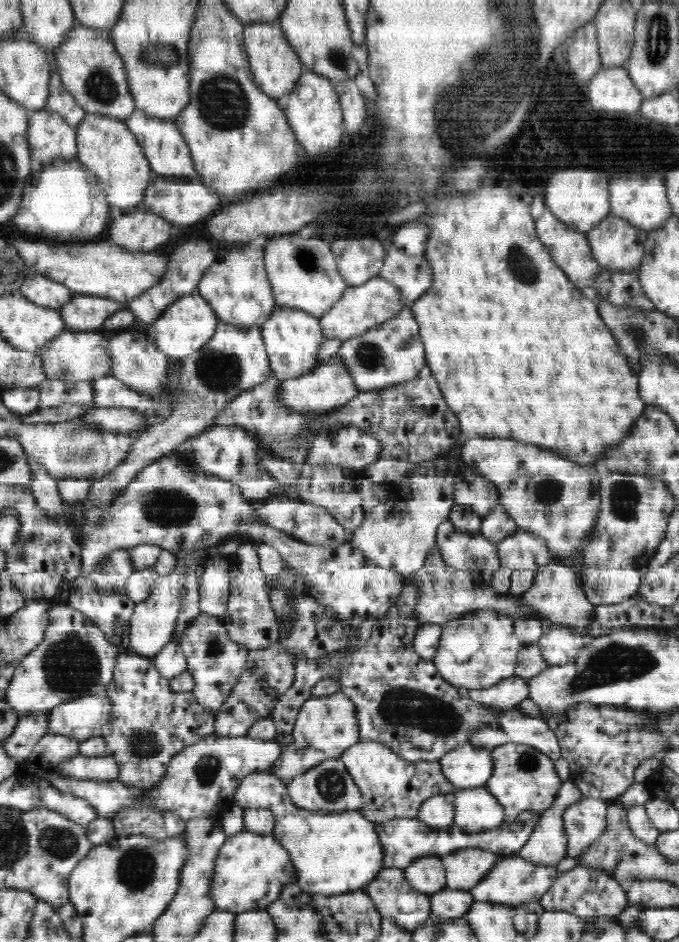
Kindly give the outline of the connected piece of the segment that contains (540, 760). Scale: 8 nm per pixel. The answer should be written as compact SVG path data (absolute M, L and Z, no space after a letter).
M506 743L493 747L491 757L494 768L485 787L504 807L506 821L514 822L524 810L540 814L554 804L563 782L557 775L554 761L546 754L533 746Z

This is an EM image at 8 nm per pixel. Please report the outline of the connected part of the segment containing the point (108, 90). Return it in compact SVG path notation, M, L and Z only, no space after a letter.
M73 26L68 31L67 39L50 55L55 60L56 71L64 88L87 113L124 120L136 110L127 83L124 61L116 53L111 38L98 36L95 28L89 26Z

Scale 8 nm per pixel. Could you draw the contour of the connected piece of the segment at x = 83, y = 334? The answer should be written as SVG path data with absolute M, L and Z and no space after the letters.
M62 331L49 340L38 352L45 378L66 382L92 381L111 375L110 355L107 351L107 338L96 331Z

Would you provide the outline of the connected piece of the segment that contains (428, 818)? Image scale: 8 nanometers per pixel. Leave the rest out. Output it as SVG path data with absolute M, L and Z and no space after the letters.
M454 792L427 798L422 802L422 806L418 810L418 819L434 830L448 830L454 825L454 818Z

